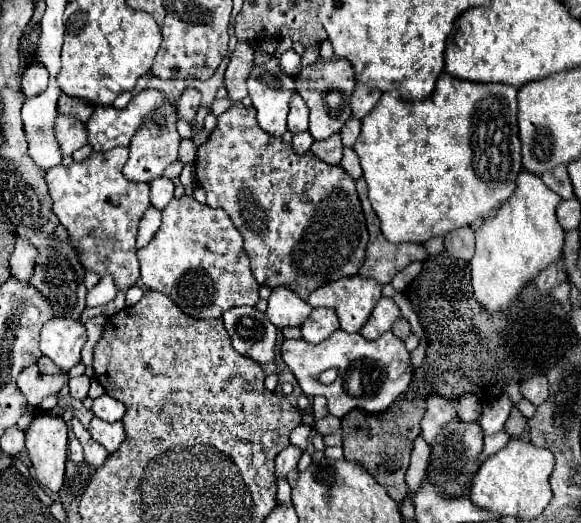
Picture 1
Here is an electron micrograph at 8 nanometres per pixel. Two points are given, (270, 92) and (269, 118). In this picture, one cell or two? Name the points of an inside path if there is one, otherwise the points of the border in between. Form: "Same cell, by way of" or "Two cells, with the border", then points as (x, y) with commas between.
Same cell, by way of (270, 105)

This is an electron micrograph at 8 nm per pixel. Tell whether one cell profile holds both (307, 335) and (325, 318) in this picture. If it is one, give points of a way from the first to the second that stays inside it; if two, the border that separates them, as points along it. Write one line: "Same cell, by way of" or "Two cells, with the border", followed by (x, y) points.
Same cell, by way of (327, 330)

